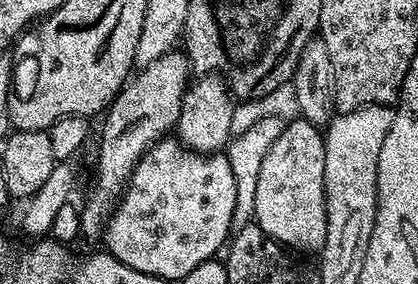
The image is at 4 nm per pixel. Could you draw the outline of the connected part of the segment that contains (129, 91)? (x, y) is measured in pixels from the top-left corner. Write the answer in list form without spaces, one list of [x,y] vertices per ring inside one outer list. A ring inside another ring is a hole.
[[[171,51],[162,55],[160,59],[154,59],[144,69],[139,70],[120,90],[119,95],[112,100],[103,114],[104,126],[100,129],[100,150],[96,153],[96,182],[92,185],[92,190],[88,193],[84,205],[80,209],[80,231],[86,238],[99,238],[103,234],[112,212],[123,194],[124,186],[128,184],[130,175],[134,167],[142,159],[146,150],[152,148],[157,141],[163,141],[175,130],[176,120],[182,111],[182,99],[184,92],[187,91],[190,84],[190,66],[187,56],[180,51]]]

